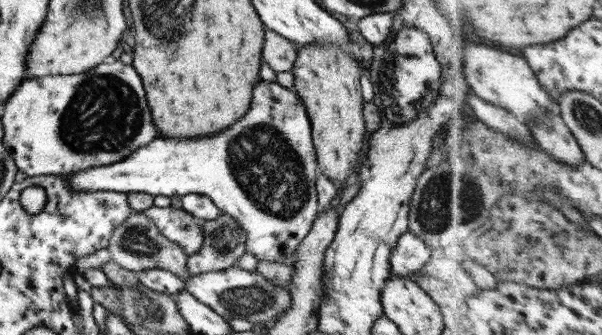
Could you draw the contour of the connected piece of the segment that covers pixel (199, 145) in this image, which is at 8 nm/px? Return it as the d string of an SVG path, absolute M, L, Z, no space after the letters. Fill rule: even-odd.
M263 83L257 84L253 88L253 98L251 98L251 106L247 110L247 114L235 122L235 126L211 136L211 138L199 138L199 140L151 140L147 146L141 146L137 148L135 152L129 154L126 158L123 158L120 162L113 162L108 165L101 165L95 167L89 167L87 169L78 170L74 173L69 173L65 177L67 178L67 184L71 190L79 190L79 192L112 192L112 193L145 193L151 196L183 196L185 194L200 194L209 198L211 202L220 210L221 213L227 214L234 219L236 224L243 230L247 236L245 237L245 253L253 255L257 261L267 262L279 262L283 258L287 258L287 254L291 254L293 250L296 250L301 239L309 232L311 223L315 220L318 211L317 197L315 197L315 181L317 170L317 163L315 157L315 150L311 141L311 123L305 112L305 106L301 102L301 98L297 97L295 92L291 89L282 88L279 84Z

